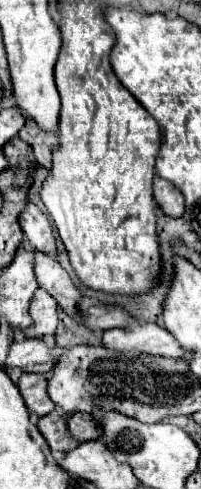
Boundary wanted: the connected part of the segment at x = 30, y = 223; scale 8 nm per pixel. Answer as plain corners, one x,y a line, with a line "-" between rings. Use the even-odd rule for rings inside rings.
28,202
26,210
20,214
20,226
22,226
26,238
30,240
30,244
38,252
44,252
52,258
58,256
58,246
56,246
52,224
46,218
46,214
42,214
32,202

